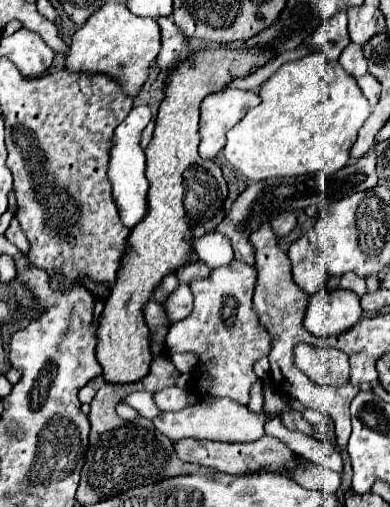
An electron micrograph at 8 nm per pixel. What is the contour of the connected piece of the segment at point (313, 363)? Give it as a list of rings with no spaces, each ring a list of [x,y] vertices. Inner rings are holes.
[[[299,344],[293,350],[295,364],[319,386],[343,386],[349,378],[349,358],[335,348]]]

